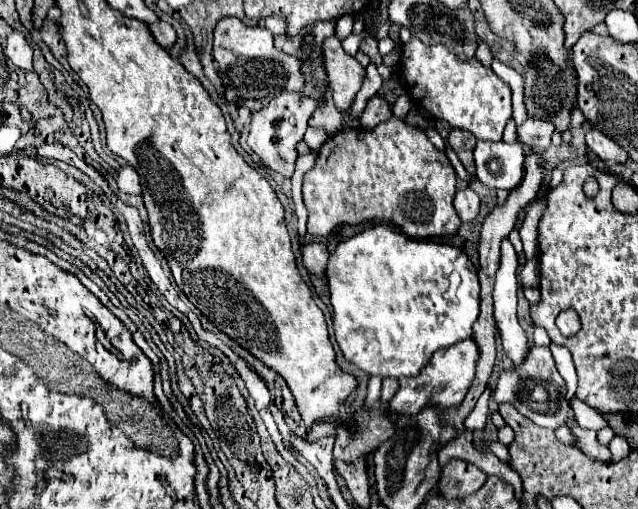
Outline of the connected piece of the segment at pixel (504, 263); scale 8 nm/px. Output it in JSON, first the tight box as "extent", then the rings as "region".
{"extent":[492,238,530,366],"region":[[[506,238],[502,242],[502,258],[500,258],[500,268],[496,270],[494,292],[492,292],[494,320],[504,352],[512,358],[514,366],[520,366],[528,354],[530,344],[516,320],[516,292],[518,292],[516,268],[518,268],[518,256],[514,246]]]}

